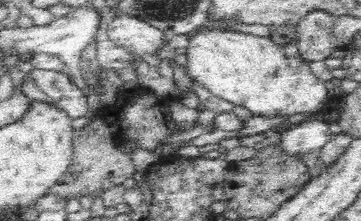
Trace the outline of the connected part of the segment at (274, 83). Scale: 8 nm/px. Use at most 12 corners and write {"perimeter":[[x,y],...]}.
{"perimeter":[[201,26],[185,71],[255,115],[316,113],[323,81],[284,45]]}

